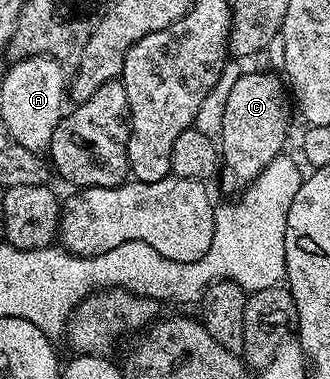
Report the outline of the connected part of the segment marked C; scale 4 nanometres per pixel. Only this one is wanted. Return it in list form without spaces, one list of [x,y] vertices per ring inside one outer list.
[[[250,70],[243,74],[229,93],[219,135],[221,171],[219,181],[227,196],[240,193],[261,171],[284,151],[291,100],[280,75]]]

